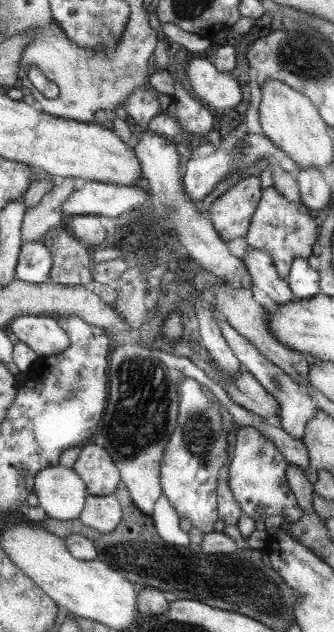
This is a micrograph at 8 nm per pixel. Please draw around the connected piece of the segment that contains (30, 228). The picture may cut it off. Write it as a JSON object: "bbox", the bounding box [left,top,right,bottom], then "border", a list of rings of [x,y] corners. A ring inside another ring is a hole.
{"bbox":[20,177,74,243],"border":[[[74,177],[57,179],[33,208],[27,208],[20,225],[22,243],[39,240],[50,229],[61,225],[61,203],[74,191]]]}

